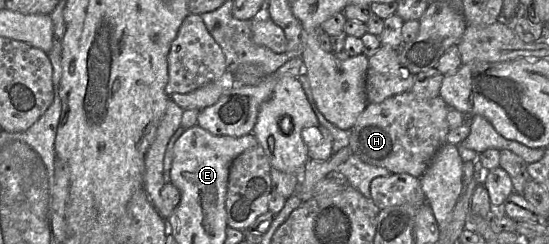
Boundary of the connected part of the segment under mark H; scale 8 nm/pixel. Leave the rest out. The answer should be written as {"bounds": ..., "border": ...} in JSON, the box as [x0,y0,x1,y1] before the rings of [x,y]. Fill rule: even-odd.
{"bounds":[349,91,450,178],"border":[[[407,91],[378,104],[368,104],[350,130],[349,147],[364,163],[395,173],[420,178],[438,150],[447,143],[450,131],[448,105],[440,97],[420,98]]]}

